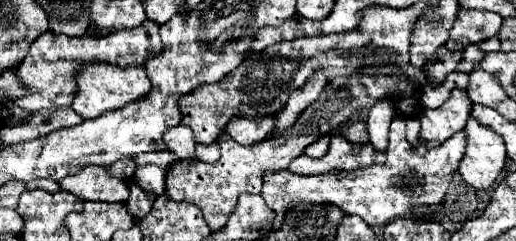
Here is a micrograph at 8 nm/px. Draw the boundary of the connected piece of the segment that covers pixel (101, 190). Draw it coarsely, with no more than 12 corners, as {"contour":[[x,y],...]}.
{"contour":[[87,166],[59,180],[81,200],[127,202],[125,180],[107,176],[109,166]]}

